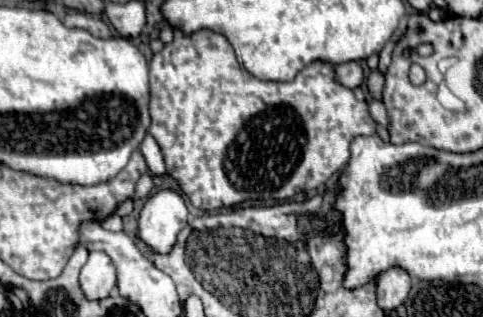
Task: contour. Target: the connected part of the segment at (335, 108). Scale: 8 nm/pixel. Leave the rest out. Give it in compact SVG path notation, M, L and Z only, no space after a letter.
M173 28L173 42L165 44L165 48L157 54L153 54L151 60L151 106L149 106L149 114L151 114L151 126L149 126L149 134L157 140L157 144L161 146L161 152L165 156L165 164L167 164L167 174L179 184L179 190L189 198L189 202L203 210L203 212L213 212L213 210L221 210L221 208L233 208L237 204L243 202L255 202L255 200L289 200L293 198L297 192L309 192L319 188L321 184L325 184L333 174L337 174L349 160L349 142L355 136L361 134L375 134L375 122L367 112L367 102L359 102L353 92L349 88L343 88L341 84L335 84L335 70L331 64L327 62L313 62L307 68L303 68L293 82L267 82L267 80L259 80L253 74L249 74L243 66L239 66L231 44L227 42L225 36L217 34L217 32L209 32L207 30L199 30L193 34L185 34L179 28Z

